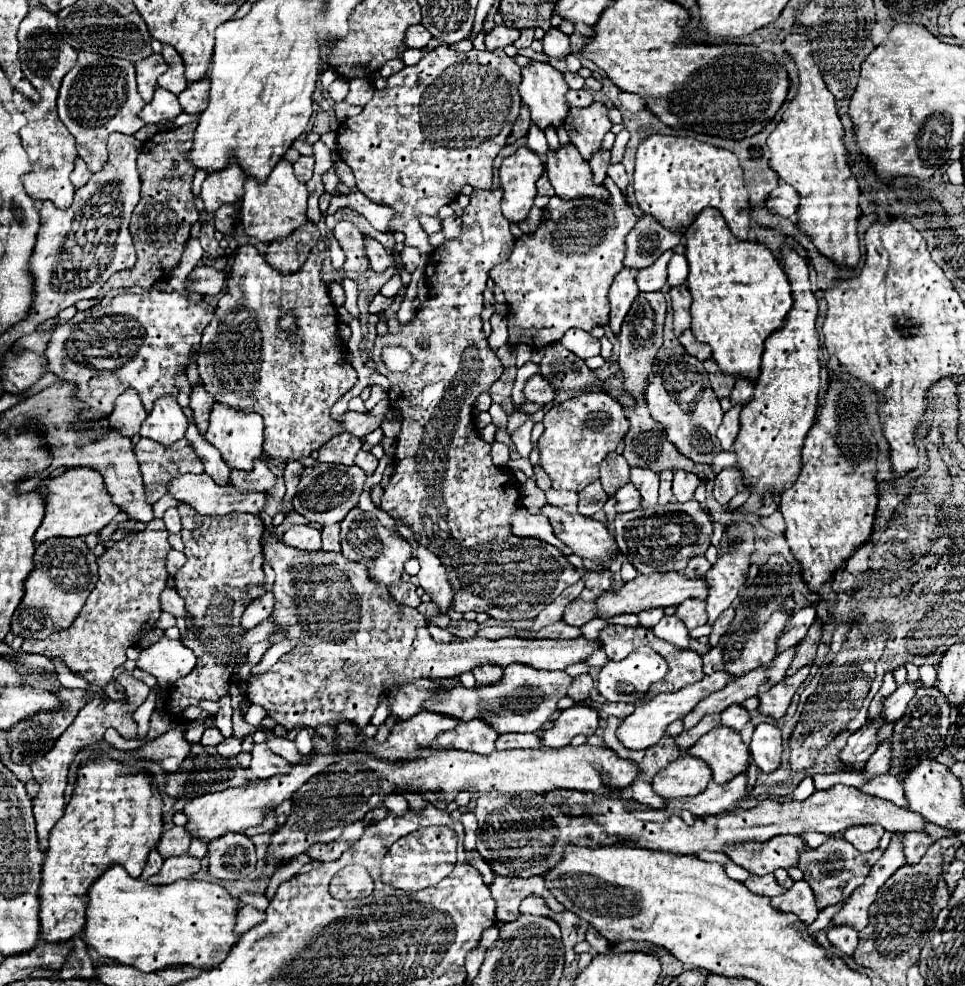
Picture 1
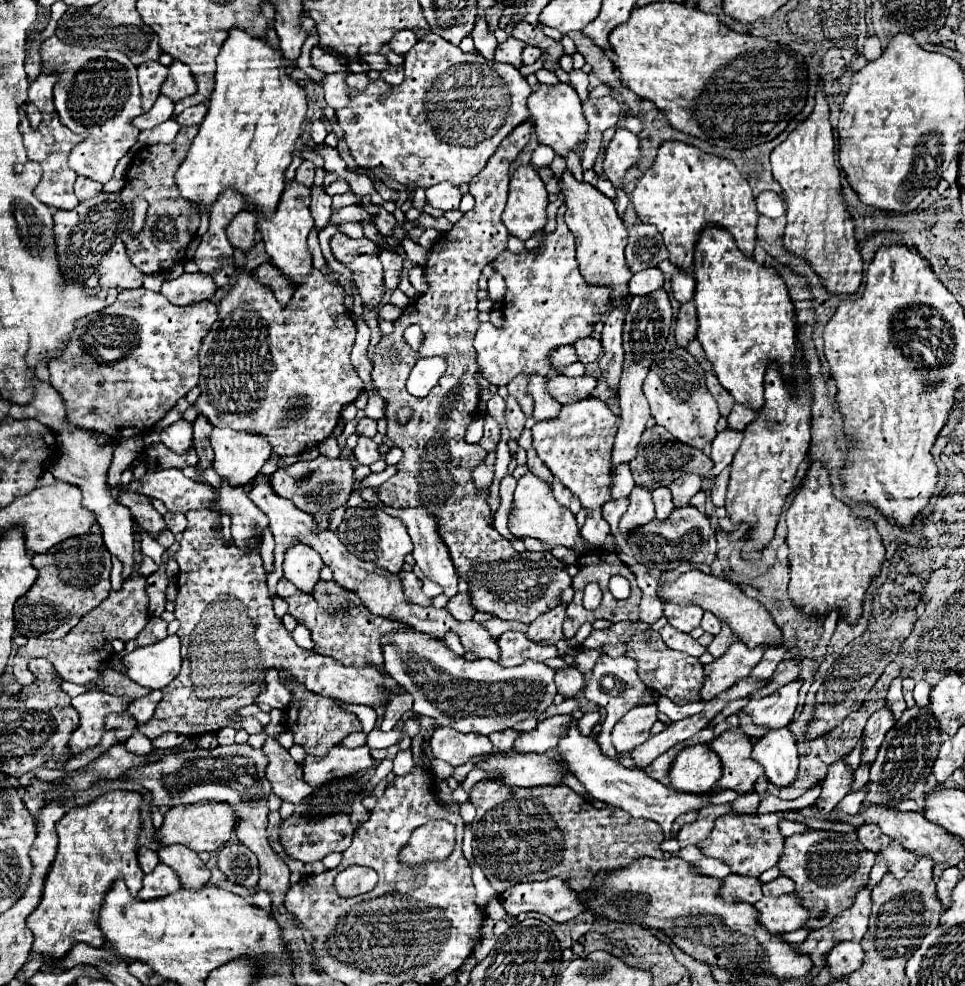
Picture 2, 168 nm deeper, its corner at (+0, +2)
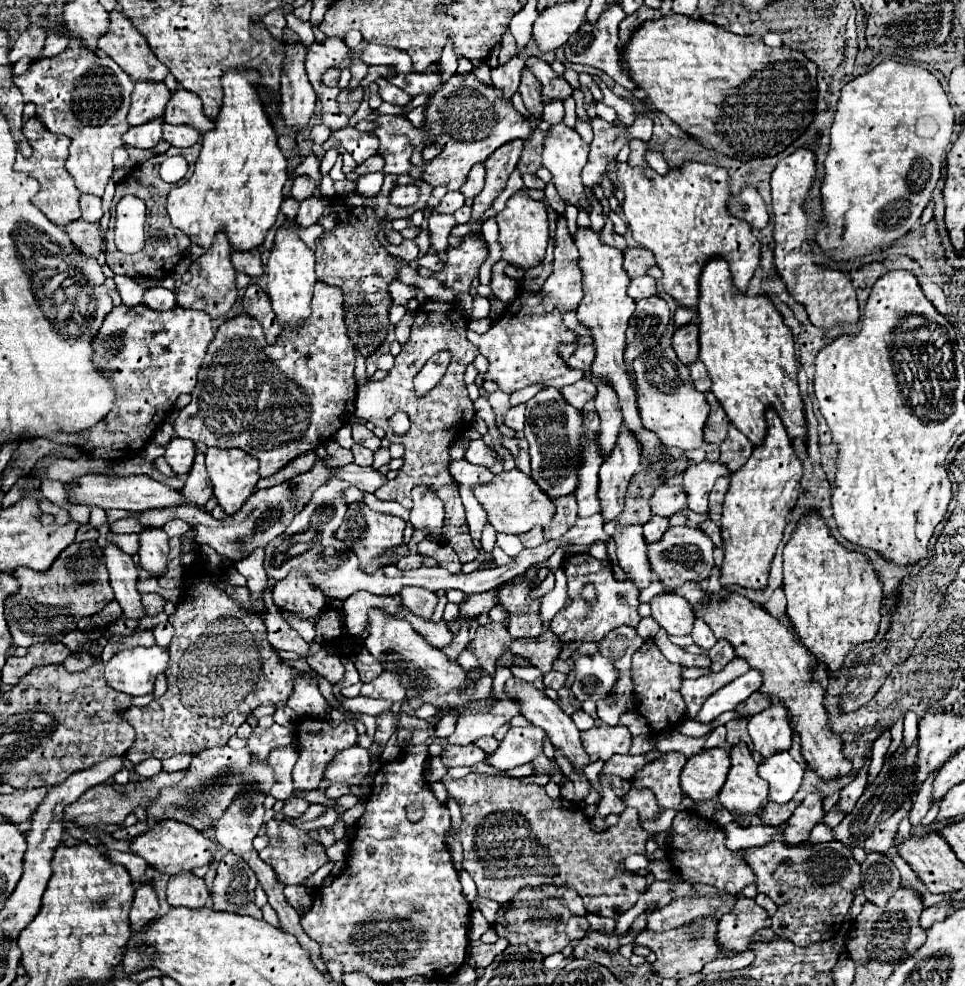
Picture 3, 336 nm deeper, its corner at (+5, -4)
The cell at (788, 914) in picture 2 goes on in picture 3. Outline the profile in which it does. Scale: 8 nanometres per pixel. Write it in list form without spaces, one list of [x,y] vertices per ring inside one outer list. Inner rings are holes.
[[[742,897],[730,915],[726,919],[720,919],[718,923],[718,941],[726,949],[746,951],[752,943],[752,935],[768,925],[768,913],[760,905],[756,905],[754,899]]]

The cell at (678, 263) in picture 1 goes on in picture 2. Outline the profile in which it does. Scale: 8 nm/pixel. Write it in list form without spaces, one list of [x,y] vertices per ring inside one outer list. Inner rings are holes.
[[[677,271],[673,275],[673,297],[683,303],[683,301],[691,301],[693,299],[693,291],[695,291],[695,281],[693,275],[687,271]]]

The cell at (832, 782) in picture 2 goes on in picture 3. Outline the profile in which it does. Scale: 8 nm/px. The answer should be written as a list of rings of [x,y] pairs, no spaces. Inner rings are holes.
[[[820,791],[806,795],[806,799],[796,807],[792,817],[788,819],[788,827],[784,829],[786,843],[794,845],[794,843],[802,843],[810,837],[814,825],[820,823],[826,815],[822,801],[824,801],[824,797],[820,795]]]

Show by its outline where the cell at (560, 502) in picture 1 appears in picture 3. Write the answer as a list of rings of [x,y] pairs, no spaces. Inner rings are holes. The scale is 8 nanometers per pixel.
[[[574,495],[558,497],[558,499],[554,499],[554,505],[556,505],[556,515],[554,515],[550,527],[546,527],[544,539],[560,539],[578,519]]]

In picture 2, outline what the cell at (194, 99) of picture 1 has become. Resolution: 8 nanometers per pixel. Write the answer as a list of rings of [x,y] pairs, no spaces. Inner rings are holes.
[[[195,105],[195,107],[187,107],[183,113],[179,113],[175,117],[175,121],[181,127],[189,127],[189,125],[201,125],[203,117],[207,113],[207,105]]]

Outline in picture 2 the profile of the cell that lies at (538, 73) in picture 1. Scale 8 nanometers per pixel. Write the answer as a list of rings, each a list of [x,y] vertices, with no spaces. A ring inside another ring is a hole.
[[[559,83],[557,87],[539,85],[539,91],[529,95],[527,107],[533,115],[533,127],[541,145],[551,147],[563,159],[567,157],[569,151],[575,151],[579,157],[583,155],[583,143],[587,141],[587,121],[581,111],[581,101],[571,85],[565,83]]]

